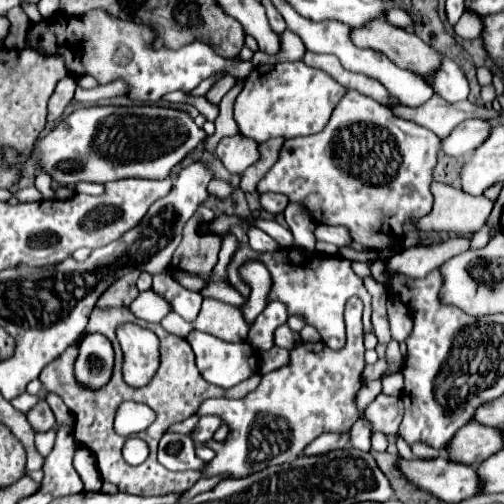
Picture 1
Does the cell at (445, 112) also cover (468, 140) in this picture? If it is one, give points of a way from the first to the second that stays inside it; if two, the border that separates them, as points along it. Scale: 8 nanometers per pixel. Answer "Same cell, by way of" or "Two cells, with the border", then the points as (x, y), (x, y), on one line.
Two cells, with the border (441, 140), (447, 137), (447, 134), (450, 134), (451, 130), (462, 123), (464, 119), (485, 119), (488, 121)

